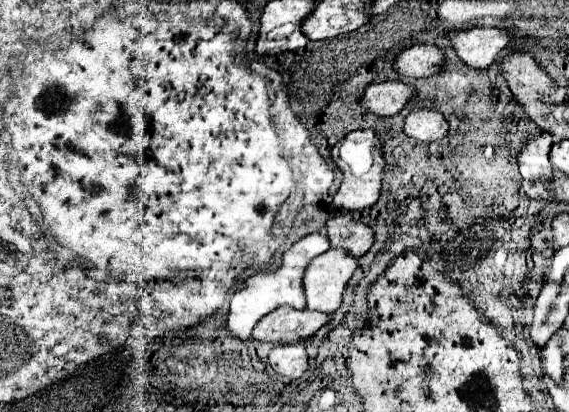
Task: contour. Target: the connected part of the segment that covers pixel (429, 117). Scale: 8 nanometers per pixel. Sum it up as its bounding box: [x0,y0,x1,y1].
[403,109,449,143]

